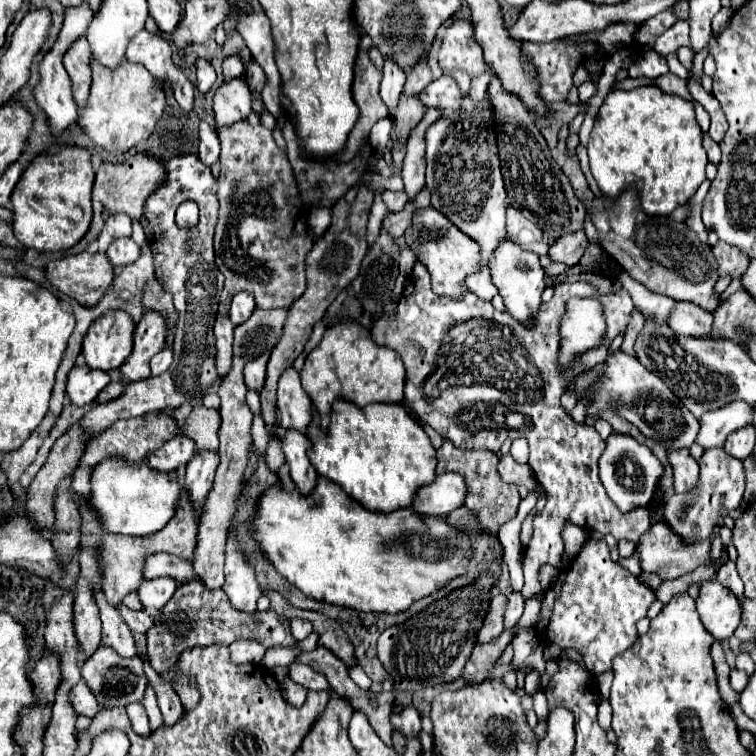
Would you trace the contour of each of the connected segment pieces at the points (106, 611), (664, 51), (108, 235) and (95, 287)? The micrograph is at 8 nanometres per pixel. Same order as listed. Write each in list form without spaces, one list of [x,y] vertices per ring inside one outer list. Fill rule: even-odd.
[[[96,592],[96,600],[100,608],[100,618],[102,618],[102,644],[112,648],[122,658],[136,656],[132,632],[126,628],[126,624],[122,624],[118,610],[106,602],[102,592]]]
[[[678,20],[674,28],[668,28],[664,34],[659,36],[653,49],[659,54],[667,56],[669,53],[676,52],[680,47],[690,46],[690,25],[684,20]]]
[[[118,212],[118,214],[112,214],[102,232],[98,234],[98,246],[100,246],[100,252],[106,252],[106,248],[110,246],[112,240],[116,238],[122,238],[122,236],[130,236],[132,234],[132,224],[130,224],[130,216]]]
[[[80,252],[80,254],[68,254],[68,256],[60,256],[54,258],[46,264],[46,280],[60,290],[62,294],[78,300],[82,306],[94,306],[106,292],[106,288],[110,286],[110,280],[114,280],[112,276],[112,264],[106,260],[104,254],[88,254],[88,252]]]

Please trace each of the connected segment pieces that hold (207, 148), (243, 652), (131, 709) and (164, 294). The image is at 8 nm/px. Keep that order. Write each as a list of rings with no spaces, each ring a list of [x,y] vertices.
[[[200,122],[200,160],[206,166],[212,166],[220,158],[220,138],[212,126],[206,122]]]
[[[238,640],[230,644],[230,654],[234,664],[244,664],[244,662],[260,664],[260,660],[266,654],[266,648],[256,640]]]
[[[138,702],[138,704],[132,704],[126,708],[128,712],[128,718],[130,718],[130,724],[132,724],[132,730],[138,734],[138,736],[150,736],[150,726],[148,726],[148,716],[146,716],[146,710],[144,706]]]
[[[158,278],[150,280],[146,286],[144,286],[144,292],[142,292],[142,308],[144,312],[158,312],[164,320],[166,320],[166,328],[172,330],[178,322],[178,312],[172,304],[172,292],[164,290],[162,282]]]

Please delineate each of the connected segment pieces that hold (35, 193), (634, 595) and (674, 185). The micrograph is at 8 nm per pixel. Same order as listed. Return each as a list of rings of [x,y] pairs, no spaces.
[[[64,146],[56,156],[34,158],[12,196],[12,226],[18,242],[38,252],[64,252],[78,244],[92,222],[92,182],[94,168],[88,150]]]
[[[604,539],[590,540],[570,566],[560,572],[552,588],[546,590],[538,632],[560,648],[580,652],[586,668],[598,676],[612,668],[612,658],[616,654],[634,644],[638,638],[636,622],[646,616],[654,600],[656,594],[652,588],[638,582],[638,578],[612,561]]]
[[[658,86],[636,88],[630,92],[610,92],[596,116],[596,124],[588,142],[588,156],[592,176],[598,182],[602,194],[616,198],[626,188],[636,184],[642,210],[650,216],[670,214],[674,208],[686,204],[704,182],[704,170],[708,164],[706,150],[702,148],[702,130],[694,118],[694,104],[680,96],[666,94]]]

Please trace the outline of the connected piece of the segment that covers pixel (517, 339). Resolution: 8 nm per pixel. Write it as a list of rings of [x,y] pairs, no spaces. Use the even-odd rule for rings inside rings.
[[[416,264],[408,286],[402,292],[402,298],[398,300],[398,306],[392,314],[384,314],[382,318],[376,320],[372,328],[372,340],[378,346],[392,348],[400,354],[404,366],[406,366],[406,388],[404,388],[404,400],[402,404],[410,408],[416,416],[418,422],[434,428],[442,438],[450,440],[456,448],[460,450],[492,450],[500,452],[500,446],[504,438],[526,438],[530,446],[530,458],[528,464],[534,470],[536,480],[542,484],[546,490],[548,502],[544,510],[534,518],[534,534],[530,544],[524,550],[524,588],[522,596],[524,600],[530,600],[534,596],[542,596],[544,590],[540,588],[538,582],[538,570],[544,564],[552,564],[556,568],[562,566],[562,554],[564,554],[564,542],[562,542],[562,530],[566,522],[574,522],[582,530],[596,530],[600,534],[612,534],[616,540],[638,540],[646,528],[650,528],[650,510],[648,508],[638,508],[634,512],[628,512],[622,516],[616,508],[614,502],[606,496],[604,486],[598,476],[598,460],[600,454],[604,452],[606,444],[600,438],[600,434],[594,430],[594,426],[586,424],[576,424],[560,406],[560,396],[562,396],[562,380],[558,380],[558,320],[562,318],[566,300],[570,298],[586,298],[594,296],[602,302],[604,306],[604,316],[608,322],[608,334],[606,342],[602,348],[594,348],[594,352],[586,352],[582,358],[582,364],[590,368],[592,364],[598,364],[602,356],[606,356],[608,344],[616,338],[620,330],[628,326],[630,312],[634,308],[632,298],[626,290],[620,290],[616,294],[606,294],[600,296],[598,292],[592,290],[590,284],[584,282],[574,282],[574,284],[556,284],[554,286],[554,296],[544,304],[544,308],[536,314],[536,318],[530,322],[530,326],[524,326],[516,318],[512,318],[508,312],[498,312],[490,302],[480,300],[476,294],[468,292],[462,300],[448,300],[446,296],[434,296],[430,288],[430,274],[426,272],[424,264]],[[468,412],[470,414],[470,424],[462,424],[460,416]],[[506,412],[522,412],[526,422],[530,422],[530,428],[522,430],[512,430],[504,422]]]

